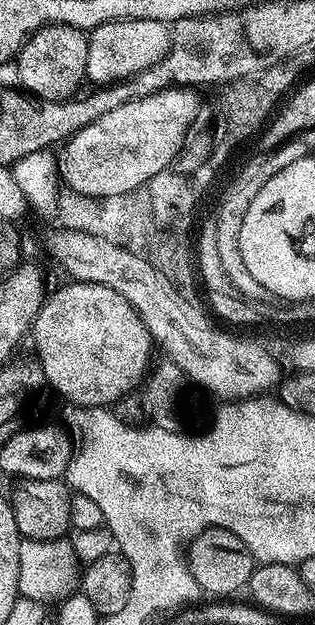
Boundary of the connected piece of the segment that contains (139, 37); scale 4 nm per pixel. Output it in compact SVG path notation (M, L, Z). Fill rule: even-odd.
M121 20L120 22L108 22L104 26L96 26L88 34L88 58L87 81L94 86L117 84L120 80L128 80L130 77L148 70L153 64L158 64L166 57L166 51L170 49L170 28L155 20Z

